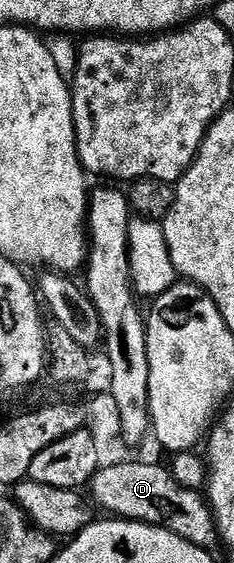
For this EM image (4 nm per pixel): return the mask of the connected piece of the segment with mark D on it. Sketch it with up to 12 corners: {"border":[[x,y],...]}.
{"border":[[165,465],[98,468],[92,504],[202,547],[215,522]]}

